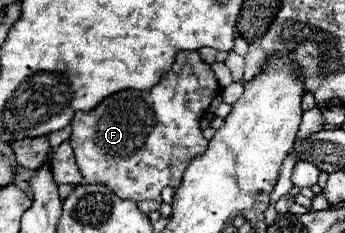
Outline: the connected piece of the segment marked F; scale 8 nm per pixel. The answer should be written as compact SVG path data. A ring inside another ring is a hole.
M184 50L178 52L172 70L162 76L162 80L150 90L122 90L104 98L88 112L76 112L72 118L70 144L74 148L74 156L84 180L88 184L106 184L120 198L134 200L144 214L158 210L162 204L162 188L180 186L182 174L192 156L198 156L206 150L208 140L202 134L200 122L218 92L220 86L210 64L206 64L196 50Z

